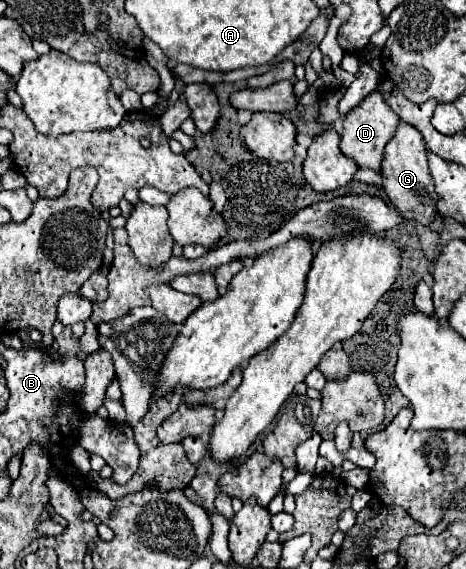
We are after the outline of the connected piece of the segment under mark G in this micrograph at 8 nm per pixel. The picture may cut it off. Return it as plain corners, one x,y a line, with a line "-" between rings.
401,122
395,136
385,146
385,160
381,166
381,174
383,174
383,190
389,196
391,204
397,208
397,212
405,220
413,220
417,224
427,226
435,220
437,208
435,208
435,184
433,184
435,180
429,172
425,150
427,148
419,130

